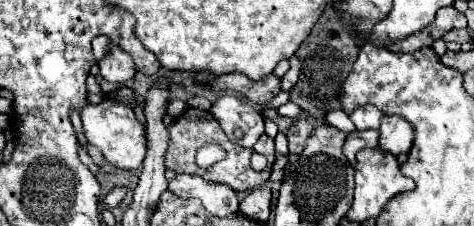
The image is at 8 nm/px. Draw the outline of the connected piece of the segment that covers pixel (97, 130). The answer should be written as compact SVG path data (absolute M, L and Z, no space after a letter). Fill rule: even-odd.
M105 98L96 106L86 106L82 110L82 122L84 122L84 132L86 132L86 140L94 146L100 148L100 152L104 154L104 158L118 168L126 168L126 170L136 170L142 166L142 160L146 156L146 132L144 126L134 116L133 109L118 100ZM116 104L123 104L120 108L121 113L112 112L110 108Z

